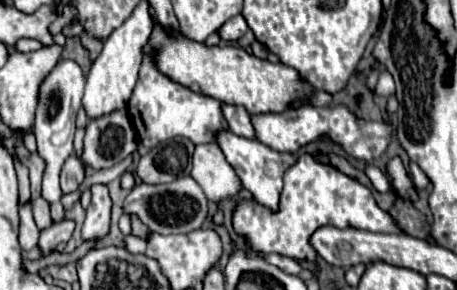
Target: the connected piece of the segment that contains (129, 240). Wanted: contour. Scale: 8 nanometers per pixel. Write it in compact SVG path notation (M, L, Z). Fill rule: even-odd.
M126 236L126 248L134 254L144 254L146 252L146 240L142 238L136 238L136 236Z

